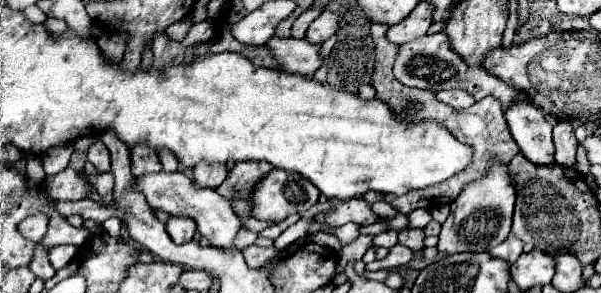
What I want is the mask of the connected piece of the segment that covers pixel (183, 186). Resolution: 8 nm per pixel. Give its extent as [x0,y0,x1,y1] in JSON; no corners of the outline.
[135,172,241,248]

